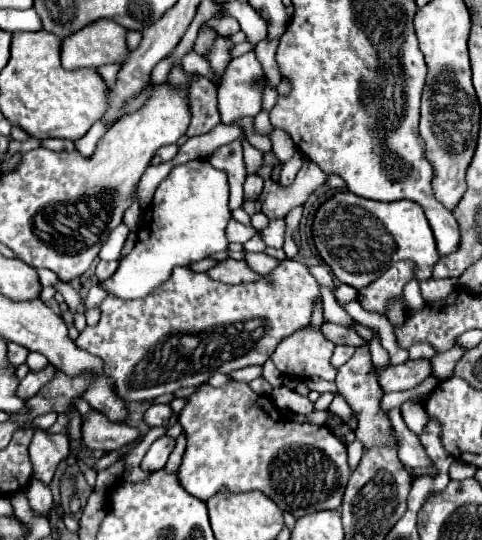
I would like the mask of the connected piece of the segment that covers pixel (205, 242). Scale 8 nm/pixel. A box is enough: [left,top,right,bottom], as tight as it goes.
[102,158,230,298]

